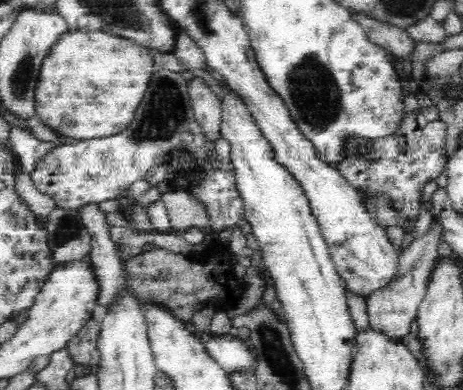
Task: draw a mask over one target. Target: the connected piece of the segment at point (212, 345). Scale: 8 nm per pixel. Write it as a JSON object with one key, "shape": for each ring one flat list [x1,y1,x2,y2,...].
{"shape":[[234,332,227,334,211,333,208,340,203,340,206,357,210,357,216,364,219,364,227,373,239,368,256,366,256,358,253,352,249,351,234,335]]}

